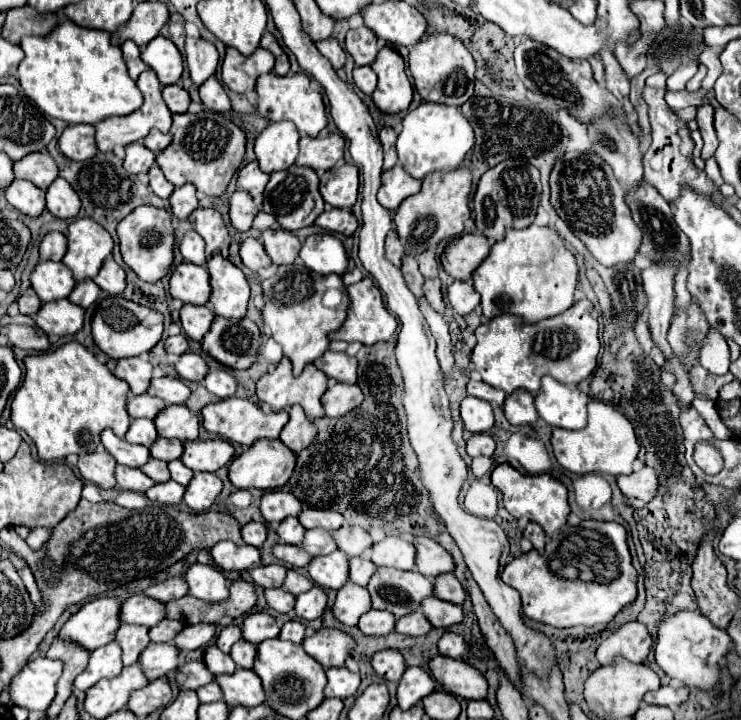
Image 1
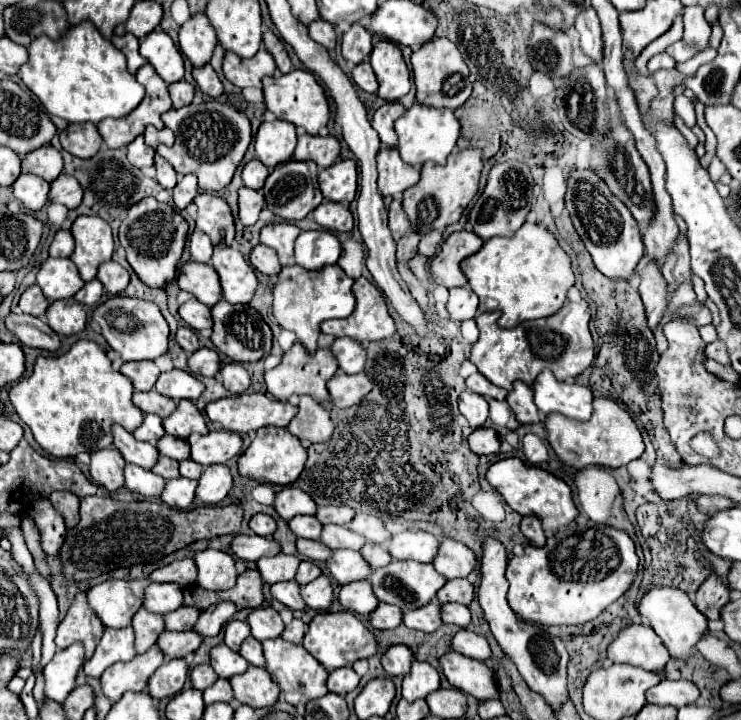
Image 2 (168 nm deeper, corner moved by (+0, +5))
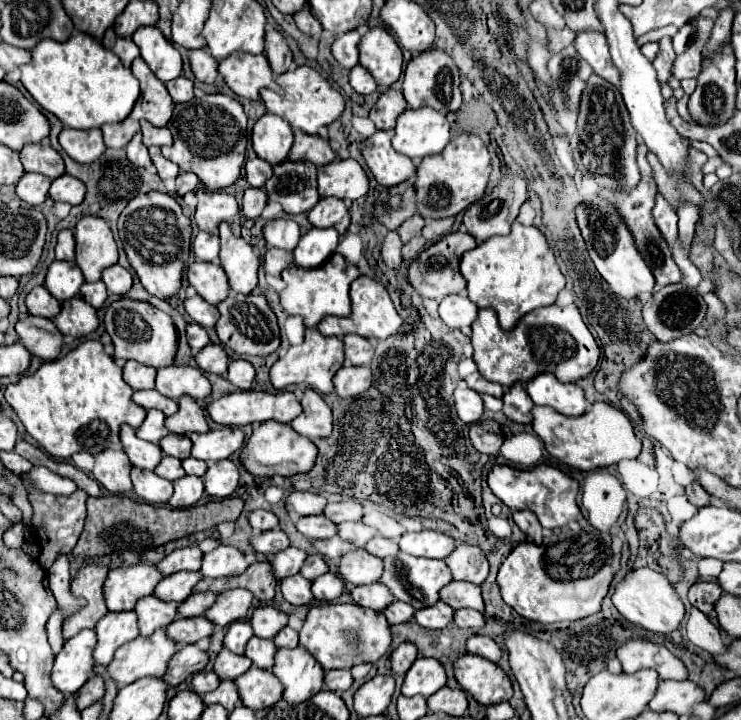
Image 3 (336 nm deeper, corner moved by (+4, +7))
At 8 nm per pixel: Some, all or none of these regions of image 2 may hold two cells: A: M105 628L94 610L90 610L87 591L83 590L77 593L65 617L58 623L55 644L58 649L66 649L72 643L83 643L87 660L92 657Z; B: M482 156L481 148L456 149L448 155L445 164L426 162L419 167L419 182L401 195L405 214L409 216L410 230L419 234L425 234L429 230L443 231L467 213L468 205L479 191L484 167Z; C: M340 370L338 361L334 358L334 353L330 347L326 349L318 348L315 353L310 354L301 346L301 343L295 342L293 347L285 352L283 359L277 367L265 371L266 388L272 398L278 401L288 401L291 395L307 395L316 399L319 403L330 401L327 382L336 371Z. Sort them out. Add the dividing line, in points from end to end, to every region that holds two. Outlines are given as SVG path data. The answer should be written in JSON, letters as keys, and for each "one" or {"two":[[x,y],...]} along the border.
{"A":"one","B":"one","C":"one"}

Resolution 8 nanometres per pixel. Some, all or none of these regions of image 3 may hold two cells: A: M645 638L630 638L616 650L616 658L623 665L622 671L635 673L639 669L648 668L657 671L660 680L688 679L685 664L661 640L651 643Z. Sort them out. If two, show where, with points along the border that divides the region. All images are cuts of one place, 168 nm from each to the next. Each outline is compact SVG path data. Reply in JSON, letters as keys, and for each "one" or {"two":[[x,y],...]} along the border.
{"A":"one"}

